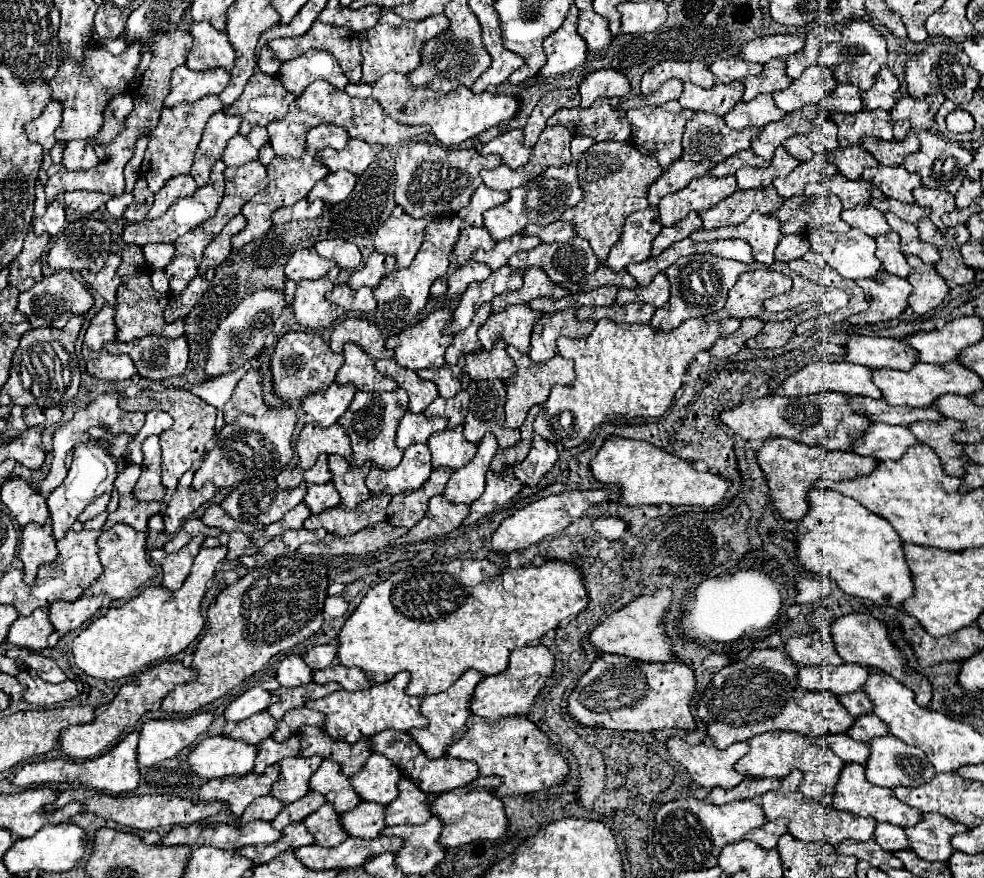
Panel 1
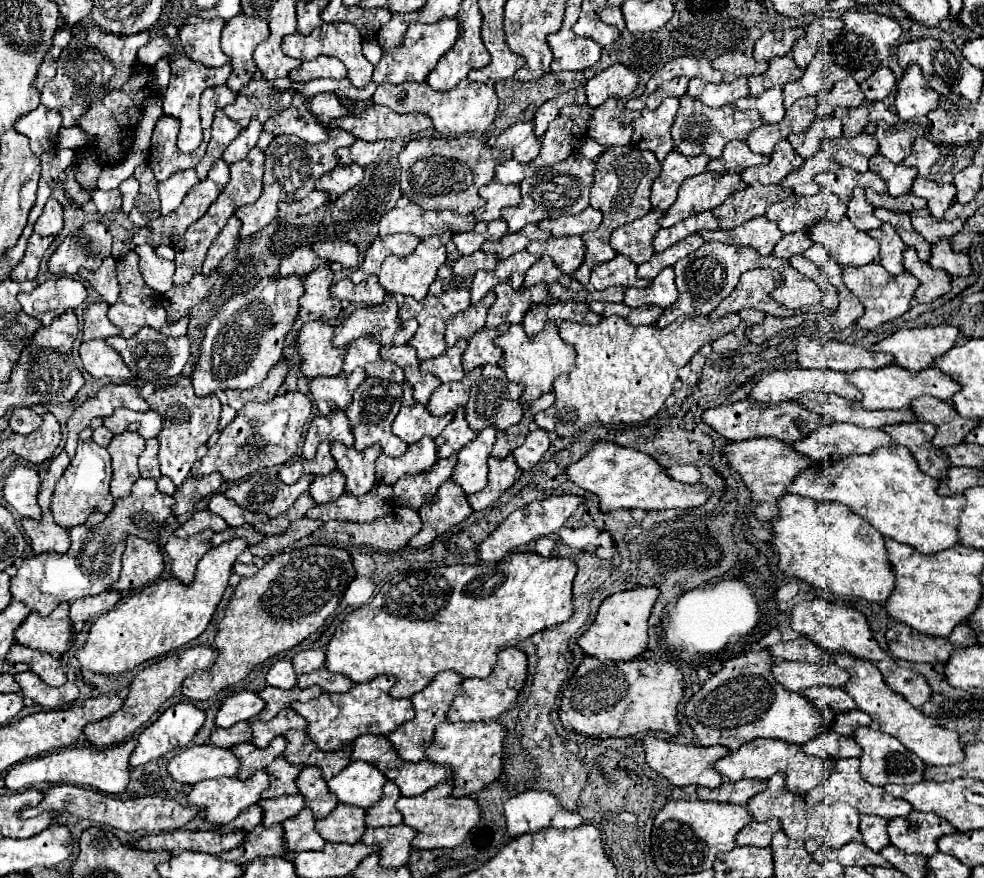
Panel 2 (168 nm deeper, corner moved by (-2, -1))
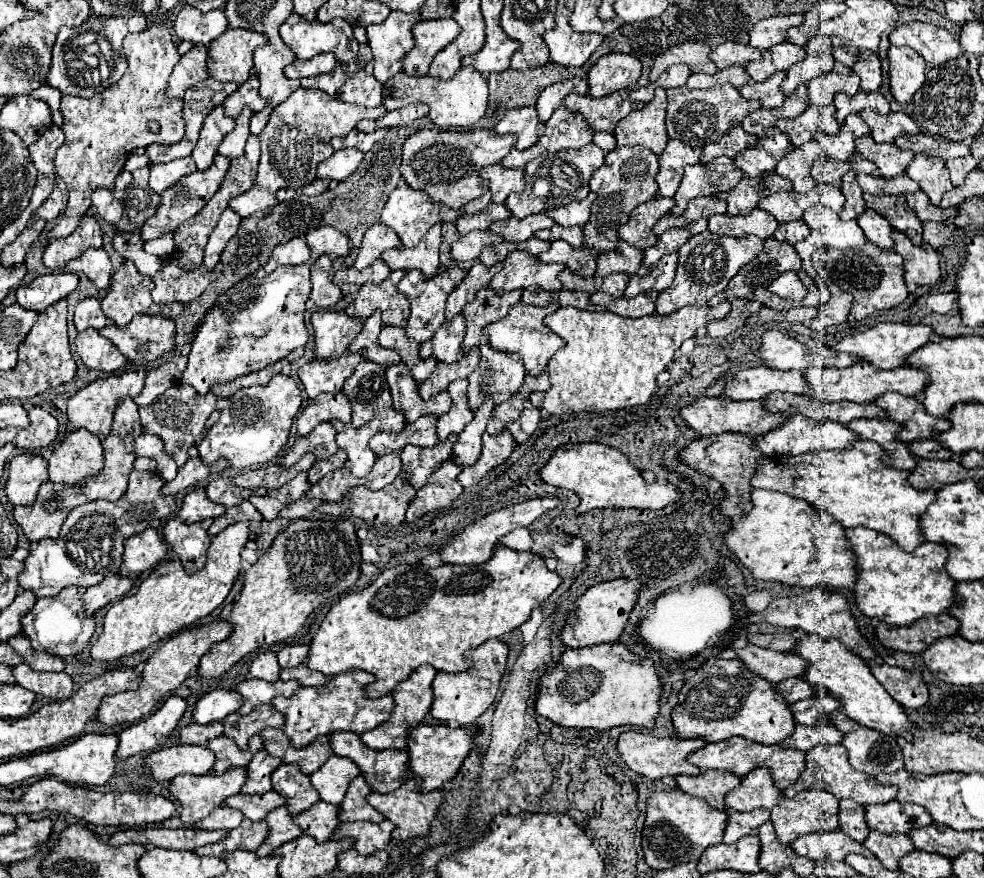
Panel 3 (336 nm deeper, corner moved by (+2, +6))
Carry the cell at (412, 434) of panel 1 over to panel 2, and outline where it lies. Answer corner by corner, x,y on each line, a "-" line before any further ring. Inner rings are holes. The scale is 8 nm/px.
404,380
402,382
402,406
400,412
392,424
392,432
396,436
400,436
406,444
412,444
416,440
420,440
422,436
432,436
436,438
450,422
452,422
452,412
448,412
448,416
434,416
426,410
426,406
422,406
414,394
412,394
412,386

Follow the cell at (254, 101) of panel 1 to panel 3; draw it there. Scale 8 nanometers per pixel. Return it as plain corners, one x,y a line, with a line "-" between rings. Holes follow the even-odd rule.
252,75
248,77
246,83
242,83
226,101
224,101
224,111
228,117
238,117
244,107
250,107
254,113
262,111
266,107
266,101
258,95
258,77

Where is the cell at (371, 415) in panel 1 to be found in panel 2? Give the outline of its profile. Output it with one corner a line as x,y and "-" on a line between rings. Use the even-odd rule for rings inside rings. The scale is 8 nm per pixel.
368,376
356,390
354,390
354,398
352,404
346,408
346,416
352,424
352,432
354,432
354,448
356,450
364,450
372,444
380,444
382,452
388,456
402,456
408,448
408,444
404,444
396,434
392,434
392,420
396,418
396,412
400,408
400,400
402,400
402,386
396,382
388,382
376,376

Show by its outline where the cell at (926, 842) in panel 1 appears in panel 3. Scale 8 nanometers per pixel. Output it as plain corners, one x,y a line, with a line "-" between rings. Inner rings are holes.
890,801
884,805
866,805
866,821
870,829
880,833
910,833
932,823
930,813
922,805

